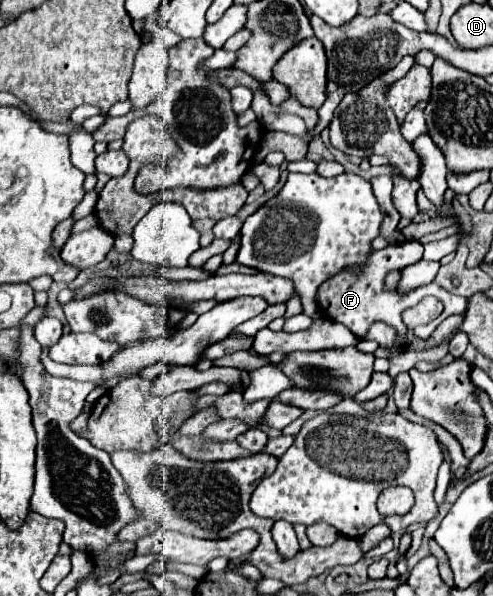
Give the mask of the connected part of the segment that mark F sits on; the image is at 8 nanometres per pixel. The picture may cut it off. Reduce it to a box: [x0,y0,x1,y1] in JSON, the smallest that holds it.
[315,241,467,349]

